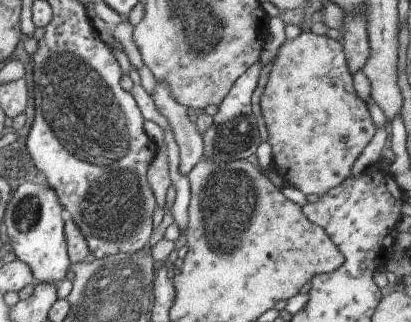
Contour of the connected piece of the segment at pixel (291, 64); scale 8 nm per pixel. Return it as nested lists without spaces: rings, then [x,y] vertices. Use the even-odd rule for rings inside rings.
[[[302,31],[293,41],[281,44],[276,62],[260,98],[260,110],[268,132],[272,165],[278,176],[306,195],[325,195],[350,175],[350,169],[375,132],[367,106],[356,98],[353,75],[348,70],[343,47],[327,36]]]

